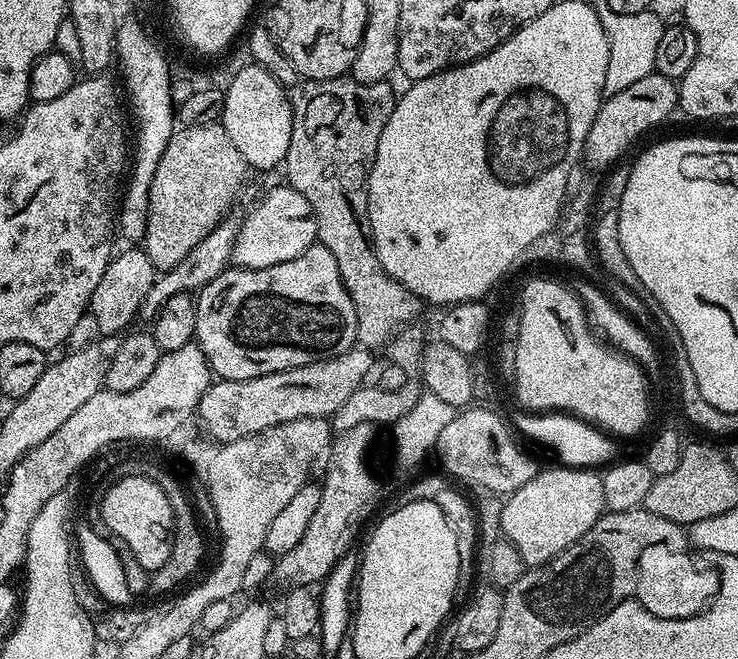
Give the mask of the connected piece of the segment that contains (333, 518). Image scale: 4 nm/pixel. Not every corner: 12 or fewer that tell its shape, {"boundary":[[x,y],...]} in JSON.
{"boundary":[[375,423],[341,431],[318,510],[275,583],[319,585],[380,500]]}

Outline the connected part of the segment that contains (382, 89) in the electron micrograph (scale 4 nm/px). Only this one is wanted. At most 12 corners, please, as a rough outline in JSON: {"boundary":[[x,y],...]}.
{"boundary":[[290,89],[287,183],[376,350],[422,301],[372,247],[368,175],[398,92]]}

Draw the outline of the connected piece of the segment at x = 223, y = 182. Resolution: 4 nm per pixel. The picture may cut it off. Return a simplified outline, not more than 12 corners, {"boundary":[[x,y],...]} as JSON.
{"boundary":[[223,123],[181,127],[150,182],[144,253],[178,266],[231,213]]}

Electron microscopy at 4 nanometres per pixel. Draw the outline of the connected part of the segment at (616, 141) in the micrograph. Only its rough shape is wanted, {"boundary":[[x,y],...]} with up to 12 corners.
{"boundary":[[636,76],[601,103],[583,163],[615,165],[679,105],[677,83]]}

